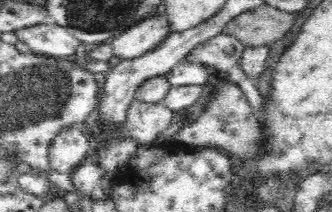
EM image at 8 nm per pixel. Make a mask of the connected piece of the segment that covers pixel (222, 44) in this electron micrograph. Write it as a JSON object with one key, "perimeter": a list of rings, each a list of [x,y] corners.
{"perimeter":[[[217,34],[213,38],[201,43],[189,53],[186,60],[201,62],[215,72],[235,83],[246,95],[248,104],[257,111],[264,104],[264,98],[256,81],[249,79],[241,69],[240,62],[246,46],[230,34]]]}

